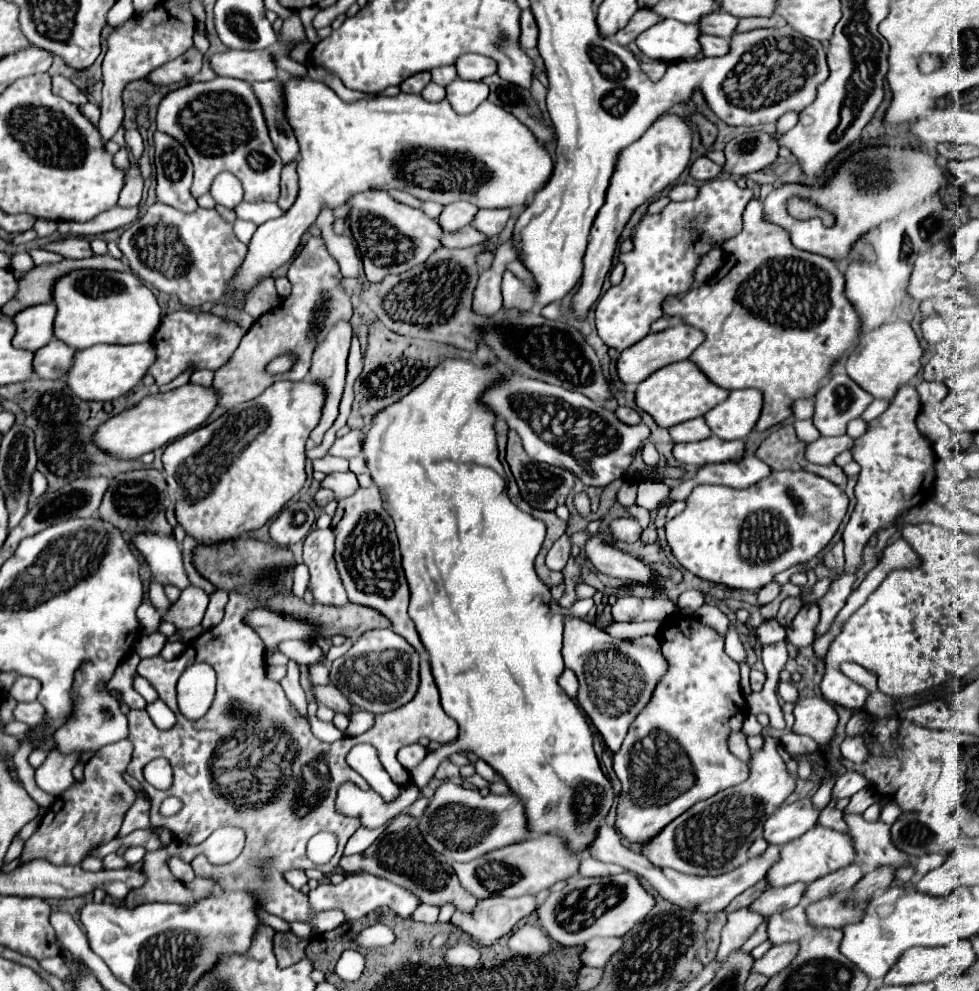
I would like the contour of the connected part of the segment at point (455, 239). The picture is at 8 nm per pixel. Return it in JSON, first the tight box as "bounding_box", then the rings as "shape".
{"bounding_box":[442,226,488,248],"shape":[[[466,226],[458,232],[446,232],[442,240],[444,240],[442,244],[446,248],[468,248],[468,246],[474,246],[474,244],[482,244],[488,238],[482,232],[478,232],[474,226]]]}

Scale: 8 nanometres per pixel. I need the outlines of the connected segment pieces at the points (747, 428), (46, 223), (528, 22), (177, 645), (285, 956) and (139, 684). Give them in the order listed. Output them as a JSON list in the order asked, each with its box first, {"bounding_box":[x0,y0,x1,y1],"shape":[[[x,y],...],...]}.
[{"bounding_box":[706,388,762,440],"shape":[[[756,388],[732,390],[730,396],[714,406],[706,416],[712,434],[722,440],[744,440],[754,430],[762,412],[762,392]]]},{"bounding_box":[32,220,56,238],"shape":[[[36,220],[36,226],[32,226],[32,230],[38,234],[38,238],[44,238],[48,234],[52,234],[56,230],[56,222],[52,220]]]},{"bounding_box":[520,8,538,48],"shape":[[[528,8],[528,10],[522,10],[520,24],[522,24],[520,44],[522,44],[524,48],[536,48],[536,42],[538,42],[538,24],[536,24],[530,8]]]},{"bounding_box":[160,642,186,660],"shape":[[[166,642],[166,646],[162,648],[160,654],[162,654],[166,660],[172,660],[172,658],[180,656],[180,652],[184,652],[184,648],[186,648],[184,642]]]},{"bounding_box":[274,932,308,968],"shape":[[[276,932],[274,934],[274,956],[280,968],[288,968],[306,956],[308,940],[298,938],[294,932]]]},{"bounding_box":[134,676,158,702],"shape":[[[136,676],[136,682],[134,682],[134,688],[144,696],[144,700],[146,702],[154,702],[156,698],[158,698],[158,692],[144,680],[144,678],[140,678],[140,676]]]}]

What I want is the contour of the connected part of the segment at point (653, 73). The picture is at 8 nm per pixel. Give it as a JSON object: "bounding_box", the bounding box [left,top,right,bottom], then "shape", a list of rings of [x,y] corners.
{"bounding_box":[642,60,668,80],"shape":[[[654,60],[654,62],[642,62],[642,70],[652,78],[652,80],[658,80],[664,76],[668,68],[668,62],[662,62],[662,60]]]}

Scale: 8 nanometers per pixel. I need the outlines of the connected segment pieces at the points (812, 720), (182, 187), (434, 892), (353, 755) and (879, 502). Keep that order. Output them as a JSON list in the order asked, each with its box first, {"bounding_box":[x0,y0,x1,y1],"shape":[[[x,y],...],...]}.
[{"bounding_box":[794,698,838,752],"shape":[[[804,698],[794,706],[794,732],[806,734],[828,752],[838,724],[838,714],[832,704],[824,698]]]},{"bounding_box":[154,132,198,212],"shape":[[[156,132],[154,134],[154,146],[156,146],[156,198],[164,204],[170,204],[182,212],[194,212],[198,208],[194,196],[190,194],[190,186],[192,186],[192,162],[188,158],[188,154],[184,152],[184,148],[170,138],[168,134]]]},{"bounding_box":[340,814,478,912],"shape":[[[398,814],[396,818],[392,818],[388,828],[376,838],[376,842],[368,850],[340,860],[340,866],[346,872],[364,870],[364,872],[370,872],[380,878],[388,878],[388,880],[396,882],[398,886],[408,888],[414,894],[418,894],[422,898],[422,902],[426,902],[426,904],[444,906],[446,902],[452,902],[452,904],[456,904],[458,910],[464,910],[464,912],[470,912],[478,904],[478,900],[460,886],[458,876],[454,874],[454,868],[448,862],[448,858],[434,852],[424,842],[424,838],[418,830],[418,820],[408,814]]]},{"bounding_box":[346,743,400,802],"shape":[[[365,743],[353,747],[347,755],[346,761],[351,768],[360,772],[370,782],[370,786],[386,802],[394,802],[400,796],[400,788],[390,780],[388,772],[380,764],[377,751],[372,745]]]},{"bounding_box":[816,386,936,636],"shape":[[[902,386],[896,396],[890,400],[890,406],[884,414],[868,424],[864,436],[854,442],[852,456],[860,464],[860,476],[856,484],[856,506],[850,516],[850,522],[844,528],[844,554],[846,554],[846,572],[832,584],[832,590],[818,600],[820,622],[816,626],[816,636],[822,636],[832,626],[836,614],[846,604],[848,596],[854,590],[856,572],[862,562],[862,550],[868,544],[870,536],[882,528],[896,526],[898,518],[914,508],[920,500],[924,476],[934,470],[936,458],[930,448],[930,442],[916,428],[916,416],[920,410],[920,398],[914,386]]]}]

